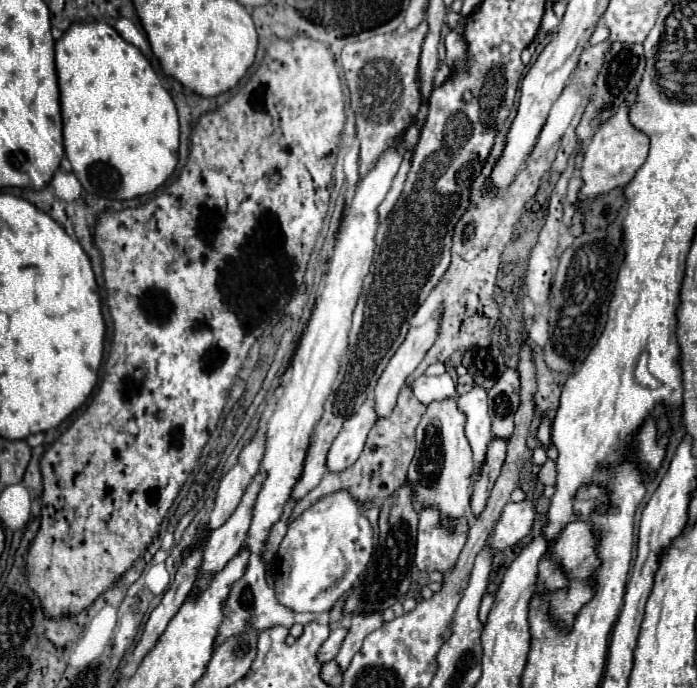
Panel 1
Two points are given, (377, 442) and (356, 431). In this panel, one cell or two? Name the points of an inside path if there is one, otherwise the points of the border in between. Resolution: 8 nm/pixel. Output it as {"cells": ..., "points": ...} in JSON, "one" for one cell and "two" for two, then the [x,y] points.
{"cells":"two","points":[[328,471],[343,471],[351,467],[358,460],[366,444],[366,439],[379,418]]}

